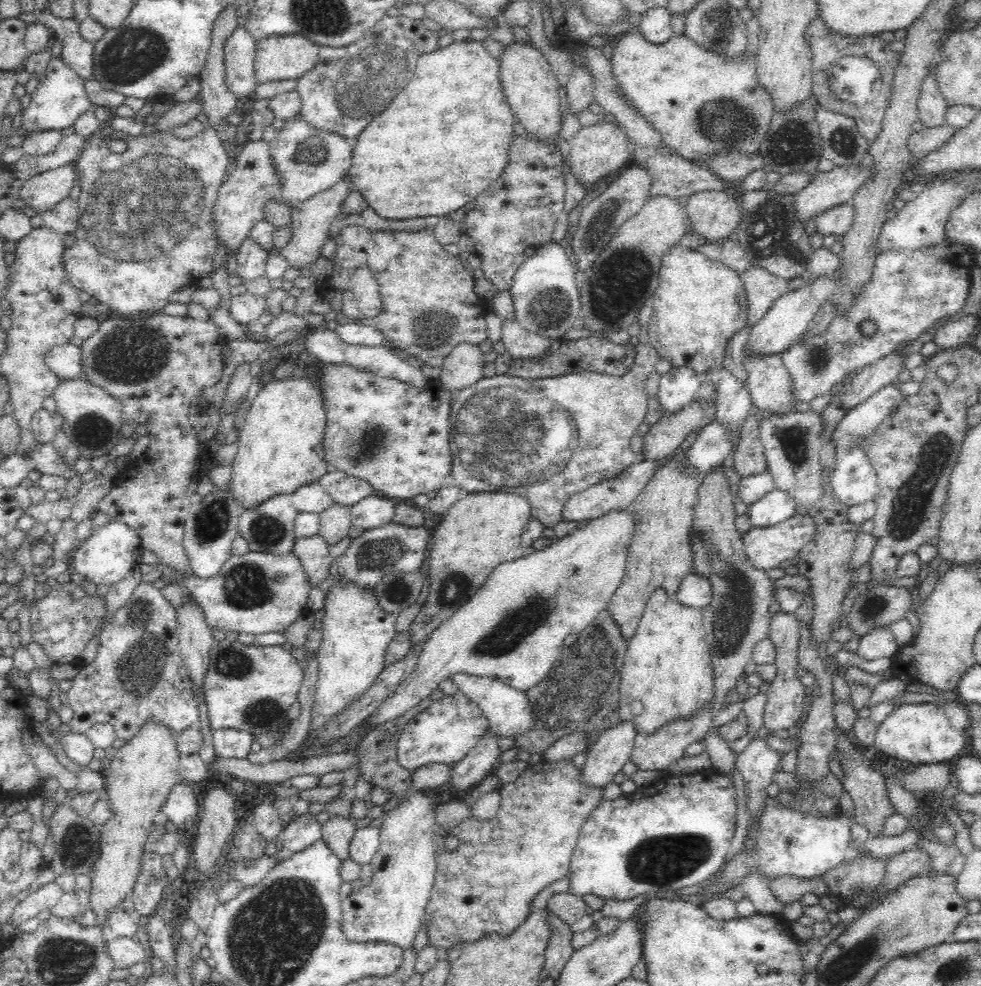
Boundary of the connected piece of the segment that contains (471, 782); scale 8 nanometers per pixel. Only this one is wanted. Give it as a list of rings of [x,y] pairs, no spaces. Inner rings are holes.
[[[488,728],[477,740],[474,748],[469,750],[462,760],[453,764],[450,784],[461,790],[480,784],[481,780],[494,770],[501,753],[496,735]]]

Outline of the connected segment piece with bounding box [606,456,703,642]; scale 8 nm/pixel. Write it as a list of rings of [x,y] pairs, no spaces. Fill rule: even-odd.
[[[684,456],[663,460],[663,468],[656,470],[644,485],[638,504],[632,508],[635,525],[632,542],[628,546],[625,573],[606,608],[627,642],[636,634],[651,592],[662,587],[668,595],[675,596],[682,579],[693,572],[690,528],[699,498],[696,492],[702,484],[703,474],[682,471],[680,464],[684,464]]]

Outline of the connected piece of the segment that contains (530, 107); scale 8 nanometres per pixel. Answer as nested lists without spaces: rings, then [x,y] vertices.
[[[530,43],[506,45],[500,58],[500,82],[505,97],[527,134],[542,142],[554,142],[563,126],[558,97],[559,82],[544,55]]]

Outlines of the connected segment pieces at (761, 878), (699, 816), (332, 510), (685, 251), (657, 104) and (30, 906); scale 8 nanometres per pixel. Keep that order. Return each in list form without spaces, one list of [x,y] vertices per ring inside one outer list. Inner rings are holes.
[[[751,871],[745,877],[740,889],[753,902],[756,914],[762,914],[763,916],[782,915],[782,910],[786,905],[772,894],[770,881],[770,879],[766,879],[764,873]]]
[[[696,770],[695,773],[675,774],[666,780],[654,781],[645,786],[637,788],[634,792],[628,794],[619,793],[614,798],[605,797],[598,808],[594,808],[584,820],[580,828],[577,846],[571,857],[568,876],[570,878],[570,889],[568,893],[576,896],[584,896],[585,894],[595,894],[605,899],[628,900],[638,896],[639,894],[668,894],[668,892],[676,893],[678,890],[701,884],[705,880],[715,875],[722,866],[728,850],[731,846],[732,837],[736,830],[736,793],[734,784],[722,772],[720,774],[712,774],[712,770]]]
[[[332,504],[320,516],[319,535],[332,546],[348,536],[351,524],[351,508],[344,505]]]
[[[678,244],[669,248],[662,258],[661,266],[659,268],[659,280],[660,284],[656,289],[655,295],[649,304],[653,307],[653,316],[649,320],[649,324],[646,326],[649,345],[653,346],[657,353],[662,357],[672,363],[672,367],[688,367],[694,370],[698,376],[703,376],[708,370],[712,370],[712,367],[722,365],[723,358],[728,346],[728,340],[732,338],[732,335],[736,334],[740,329],[747,325],[748,316],[748,303],[747,296],[745,293],[745,288],[738,274],[738,271],[730,269],[724,263],[720,263],[714,259],[708,258],[700,249],[690,249],[687,247],[682,247]]]
[[[637,29],[621,34],[612,41],[613,53],[610,64],[612,65],[612,73],[618,81],[620,93],[624,95],[624,99],[642,115],[642,119],[650,123],[654,130],[658,131],[658,135],[662,137],[662,142],[665,146],[677,150],[677,153],[688,161],[695,161],[701,163],[702,158],[716,154],[716,152],[728,152],[728,150],[737,150],[738,152],[756,152],[759,150],[764,157],[765,165],[770,167],[770,170],[782,175],[792,174],[792,172],[806,172],[807,174],[817,175],[819,172],[817,167],[819,165],[819,158],[822,152],[822,139],[819,133],[819,126],[815,119],[815,107],[809,101],[797,102],[791,109],[785,111],[774,112],[774,105],[772,105],[772,97],[770,93],[758,83],[756,79],[756,67],[754,62],[750,60],[750,55],[742,53],[737,59],[726,59],[724,55],[720,55],[714,51],[704,49],[704,47],[689,40],[686,36],[671,37],[668,41],[662,44],[652,44],[646,41],[644,36]]]
[[[54,881],[36,891],[31,890],[26,900],[18,903],[7,922],[16,927],[30,918],[37,917],[44,910],[51,911],[63,894],[62,888]]]

